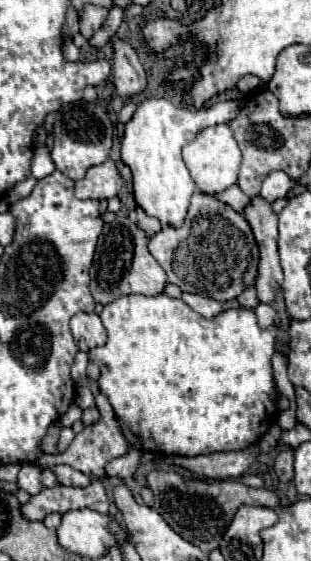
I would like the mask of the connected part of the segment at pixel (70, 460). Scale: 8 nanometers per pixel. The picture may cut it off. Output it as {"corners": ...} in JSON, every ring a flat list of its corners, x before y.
{"corners":[[101,409,101,419,89,427,85,427,81,433,75,435,75,439,71,441,71,445,67,447,65,453,53,457,53,465,71,465,73,469,79,469,87,475,95,475,95,477,105,477,105,465,115,459,115,457,121,457,127,453,129,449,129,443,125,441,121,429,117,431,117,419,113,415,113,411,109,409]]}

